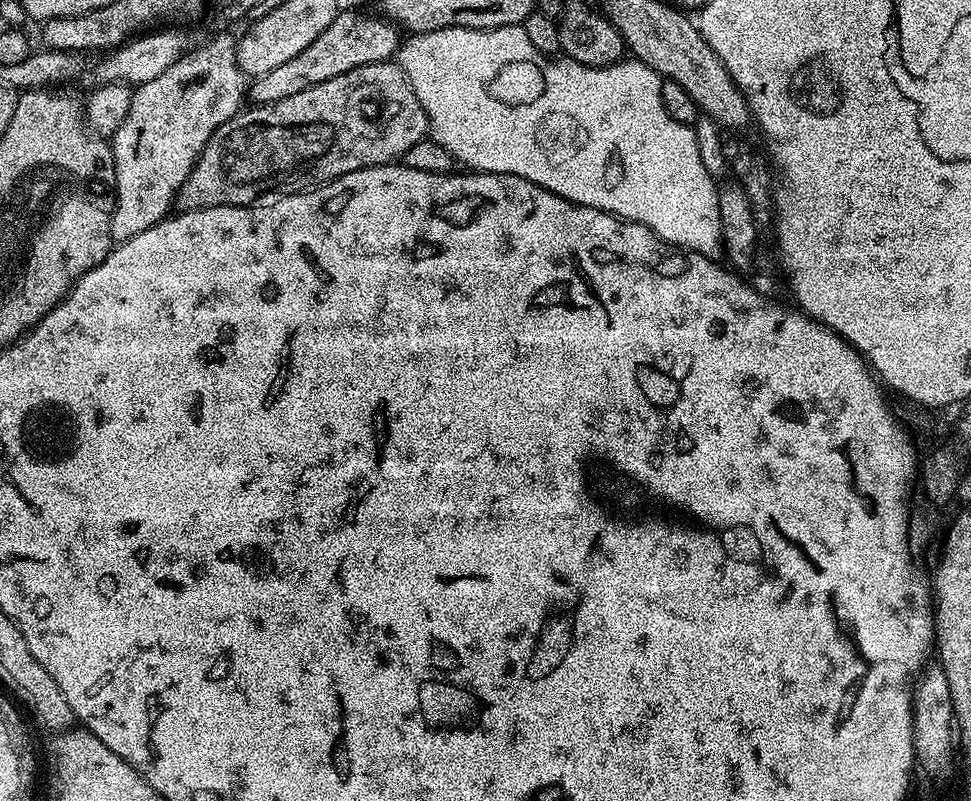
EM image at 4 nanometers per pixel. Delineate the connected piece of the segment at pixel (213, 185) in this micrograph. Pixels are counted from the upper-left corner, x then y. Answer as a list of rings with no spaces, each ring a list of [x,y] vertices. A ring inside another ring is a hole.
[[[383,60],[366,66],[358,66],[354,70],[346,70],[346,74],[338,74],[338,78],[330,78],[326,82],[318,82],[318,86],[310,86],[298,94],[290,94],[290,98],[282,98],[278,102],[263,106],[248,106],[237,112],[235,116],[231,116],[226,123],[218,126],[218,130],[214,130],[210,142],[206,142],[198,162],[192,167],[186,182],[176,193],[174,204],[177,209],[193,212],[195,208],[213,208],[214,206],[238,206],[239,204],[251,206],[261,198],[267,197],[264,195],[274,191],[275,188],[281,188],[279,191],[284,194],[303,192],[313,186],[337,180],[342,174],[350,174],[354,170],[373,168],[376,164],[390,164],[399,161],[406,154],[406,150],[410,150],[410,146],[425,140],[429,132],[426,110],[422,110],[422,102],[418,102],[418,94],[414,94],[414,90],[410,86],[406,74],[400,69],[399,63]]]

